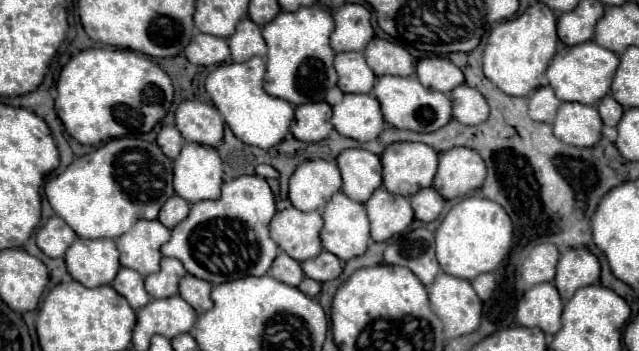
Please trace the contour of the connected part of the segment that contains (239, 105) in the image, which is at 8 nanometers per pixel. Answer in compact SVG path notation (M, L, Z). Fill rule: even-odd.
M260 56L240 64L238 62L220 64L214 72L208 74L204 84L214 106L218 108L234 136L240 138L244 144L268 150L288 134L294 106L290 102L284 102L282 98L272 98L268 92L264 92L262 86L264 86L264 60Z

